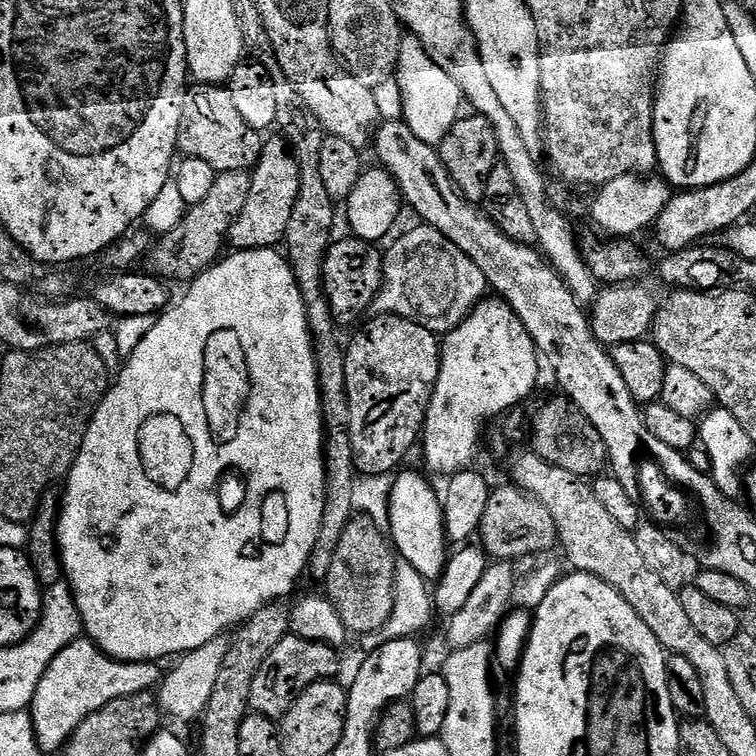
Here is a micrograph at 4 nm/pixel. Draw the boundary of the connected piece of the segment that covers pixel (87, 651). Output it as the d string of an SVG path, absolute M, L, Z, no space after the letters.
M87 638L67 644L42 674L42 680L38 682L30 705L32 728L40 752L59 753L83 720L90 714L102 710L102 706L137 692L155 689L162 679L162 672L156 668L159 667L152 662L114 660Z

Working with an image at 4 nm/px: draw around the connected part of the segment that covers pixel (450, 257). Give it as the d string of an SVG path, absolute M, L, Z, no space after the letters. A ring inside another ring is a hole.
M427 226L419 227L398 237L389 246L388 252L386 248L383 253L384 281L380 283L378 294L372 301L371 311L376 316L401 316L431 332L447 334L454 331L472 313L473 308L485 299L489 291L488 280L482 270L478 270L478 266L474 266L474 262L470 262L470 258L466 258L466 254L462 254L458 246L454 246L454 242L450 242L438 230Z

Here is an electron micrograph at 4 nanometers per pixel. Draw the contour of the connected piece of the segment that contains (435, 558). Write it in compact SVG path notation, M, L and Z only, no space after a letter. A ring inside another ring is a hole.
M403 472L392 481L386 519L386 526L389 528L387 531L399 559L409 563L423 577L431 578L438 575L440 567L447 562L448 548L450 549L450 541L444 531L444 505L438 492L428 485L426 477L419 476L416 472Z

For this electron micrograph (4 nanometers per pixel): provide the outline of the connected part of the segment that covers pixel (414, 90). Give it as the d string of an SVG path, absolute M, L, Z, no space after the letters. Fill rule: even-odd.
M424 48L412 52L412 64L404 64L404 86L398 90L398 97L404 103L403 123L422 142L439 146L461 115L462 95L458 84L445 75L445 69L428 56Z

